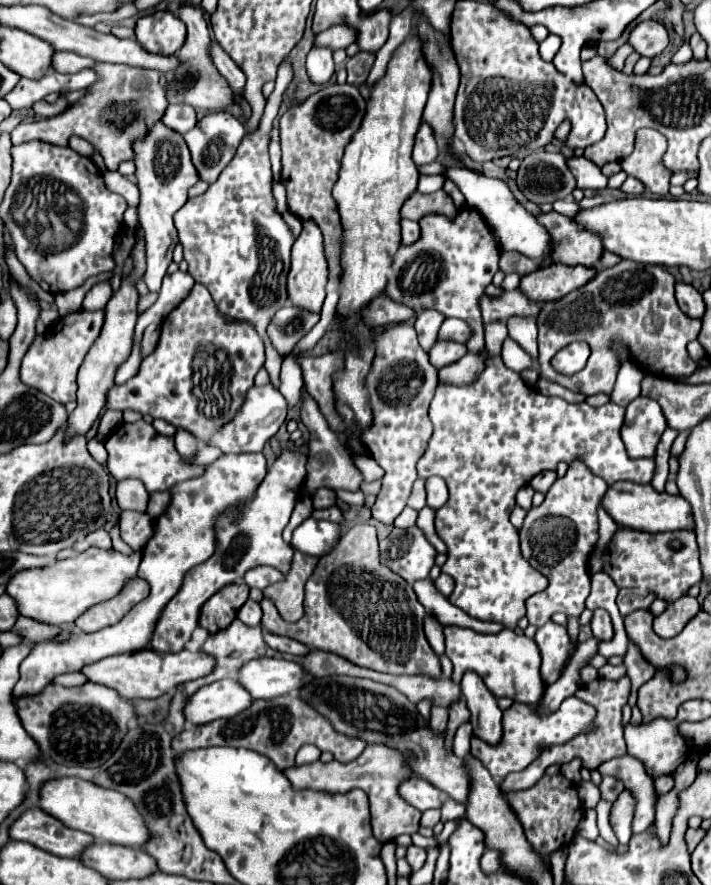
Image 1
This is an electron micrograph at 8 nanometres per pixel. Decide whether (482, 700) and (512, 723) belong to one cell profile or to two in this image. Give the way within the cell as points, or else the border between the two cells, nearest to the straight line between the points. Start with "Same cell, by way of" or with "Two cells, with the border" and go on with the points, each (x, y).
Two cells, with the border (473, 737), (480, 738), (481, 740), (483, 740), (483, 742), (486, 742), (488, 745), (496, 746), (501, 741), (503, 735), (503, 711)

